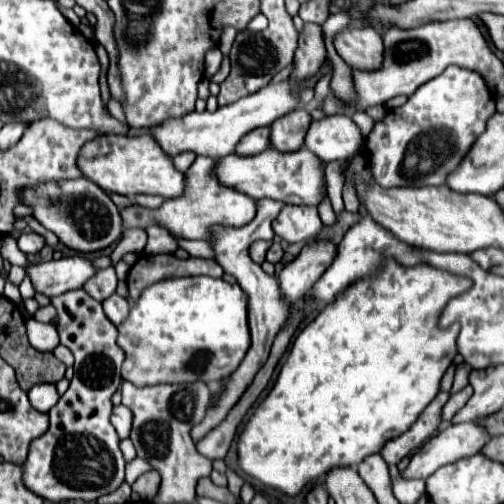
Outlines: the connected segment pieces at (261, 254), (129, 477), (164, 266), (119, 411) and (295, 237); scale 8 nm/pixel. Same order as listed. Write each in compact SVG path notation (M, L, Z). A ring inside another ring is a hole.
M254 242L249 248L250 258L261 265L264 262L264 258L266 258L266 250L270 248L270 244L272 242Z
M136 457L132 462L126 464L125 481L132 485L139 476L144 474L144 472L148 472L148 470L152 470L152 466L146 460Z
M156 254L156 256L140 256L140 260L130 268L128 274L128 290L130 298L136 300L140 292L160 280L166 278L182 278L182 276L212 276L222 278L222 268L214 260L206 258L176 258L174 254Z
M122 404L114 406L114 410L112 410L112 426L116 428L120 440L128 438L128 434L130 434L130 422L132 422L130 410L126 406L122 406Z
M284 206L274 222L276 234L290 244L316 240L324 228L314 206Z

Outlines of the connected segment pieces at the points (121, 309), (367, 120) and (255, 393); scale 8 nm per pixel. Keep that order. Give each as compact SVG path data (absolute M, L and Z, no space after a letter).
M114 292L110 298L106 298L106 300L102 302L102 306L104 306L104 312L106 312L106 316L110 318L110 322L116 324L116 326L118 326L118 324L126 318L126 314L130 312L128 300L122 298L122 296L118 296L116 292Z
M358 112L358 114L354 114L354 116L352 116L352 120L354 120L354 124L360 128L362 136L366 138L366 136L370 134L372 126L374 126L374 120L372 120L372 118L370 118L366 112Z
M286 330L286 334L276 336L276 340L274 340L274 344L272 344L270 358L268 358L266 364L258 370L258 374L254 376L252 384L244 390L244 394L240 396L240 400L232 406L232 410L228 412L228 416L226 416L214 430L210 430L202 440L198 440L196 450L198 450L202 456L206 456L206 458L212 460L212 462L226 456L226 452L228 452L228 448L230 448L230 444L232 444L232 440L234 440L234 436L236 436L236 428L238 428L240 420L244 418L244 414L248 412L248 408L252 406L252 402L260 396L260 392L266 388L266 384L268 384L268 380L270 380L270 376L272 376L272 372L274 372L274 368L276 368L280 356L282 356L284 350L288 348L288 342L290 342L292 334L294 334L292 330Z

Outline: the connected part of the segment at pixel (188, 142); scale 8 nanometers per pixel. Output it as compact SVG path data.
M282 82L268 84L256 94L240 98L234 104L220 106L216 112L190 112L182 118L172 118L170 122L156 126L152 130L152 136L170 156L176 156L184 150L192 150L196 154L210 154L212 158L224 158L234 152L234 146L244 134L248 134L254 128L270 126L270 122L274 122L276 118L284 116L290 110L294 110L294 98L286 94L286 86L282 86Z

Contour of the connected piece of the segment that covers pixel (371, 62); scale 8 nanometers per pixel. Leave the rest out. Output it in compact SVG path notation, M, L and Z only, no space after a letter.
M346 26L334 36L334 48L342 60L358 70L378 68L382 62L382 36L374 28Z

